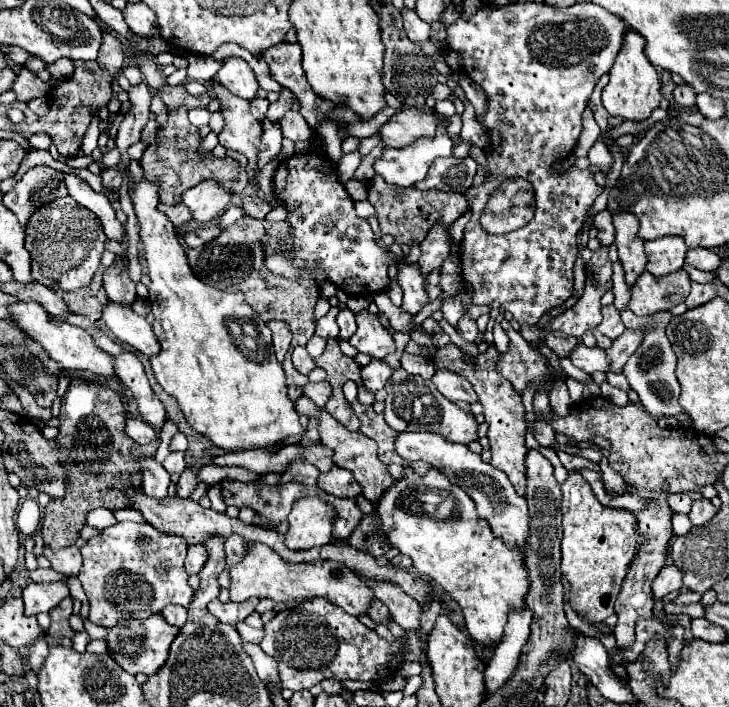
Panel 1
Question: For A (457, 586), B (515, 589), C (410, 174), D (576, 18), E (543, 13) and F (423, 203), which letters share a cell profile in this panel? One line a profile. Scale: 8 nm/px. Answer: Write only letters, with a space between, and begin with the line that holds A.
A B
C
D E
F

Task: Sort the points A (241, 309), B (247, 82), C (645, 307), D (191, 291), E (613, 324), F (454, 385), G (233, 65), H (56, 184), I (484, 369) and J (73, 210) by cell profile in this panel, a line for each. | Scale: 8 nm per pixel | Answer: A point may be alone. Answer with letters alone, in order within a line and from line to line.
A D
B G
C
E
F
H
I
J

